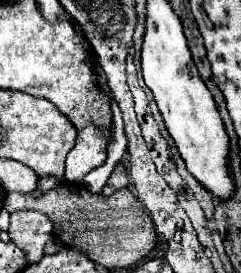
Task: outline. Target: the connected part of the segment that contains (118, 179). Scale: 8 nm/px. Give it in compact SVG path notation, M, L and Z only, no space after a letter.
M117 165L115 171L113 171L113 175L109 177L107 187L103 189L103 195L109 197L109 195L113 195L115 191L119 191L123 187L127 187L127 173L125 173L125 167L123 165Z

